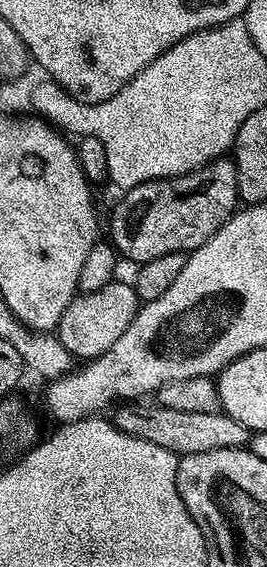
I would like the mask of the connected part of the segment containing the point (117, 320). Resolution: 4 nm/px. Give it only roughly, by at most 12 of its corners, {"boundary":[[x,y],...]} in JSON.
{"boundary":[[133,283],[84,292],[56,329],[71,357],[95,360],[128,330]]}

